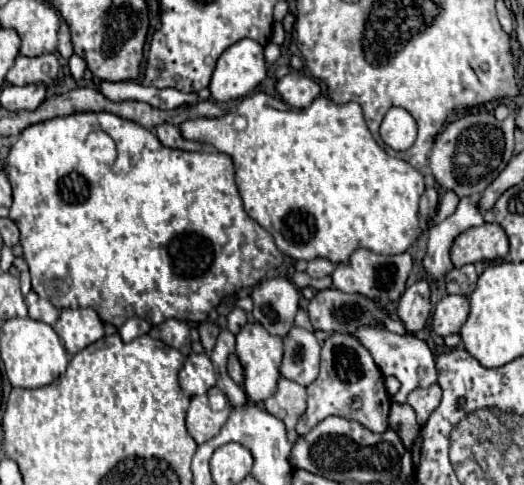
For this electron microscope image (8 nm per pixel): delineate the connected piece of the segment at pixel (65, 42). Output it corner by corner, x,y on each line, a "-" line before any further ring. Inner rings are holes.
62,20
61,26
59,29
58,33
58,46
57,46
57,51
62,55
62,56
67,56
73,54
73,45
71,42
71,33
70,29
67,25
67,23

